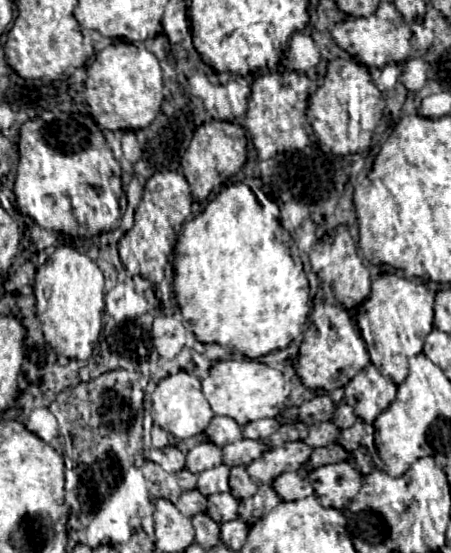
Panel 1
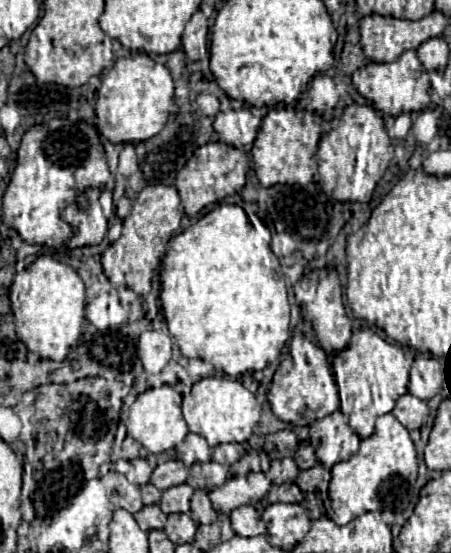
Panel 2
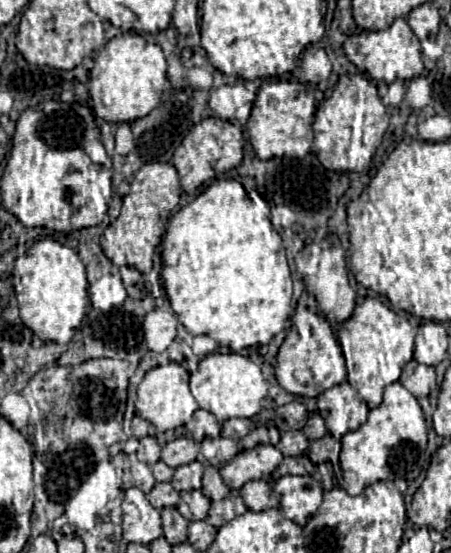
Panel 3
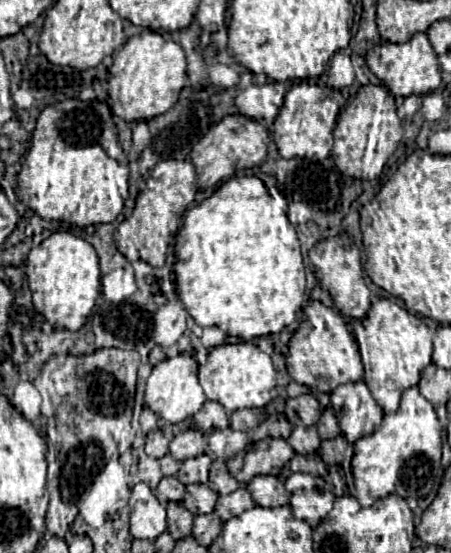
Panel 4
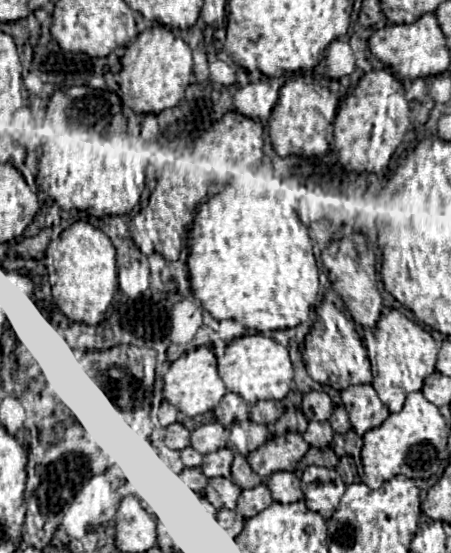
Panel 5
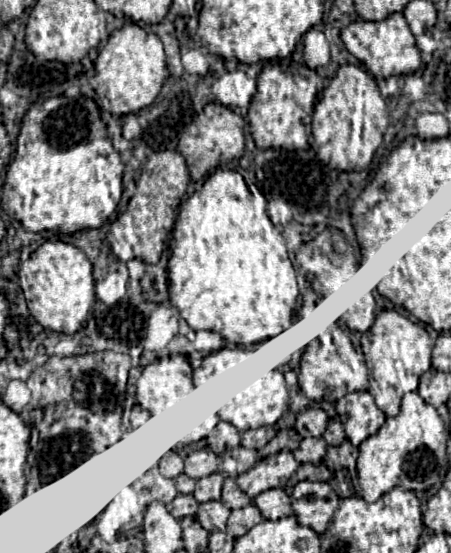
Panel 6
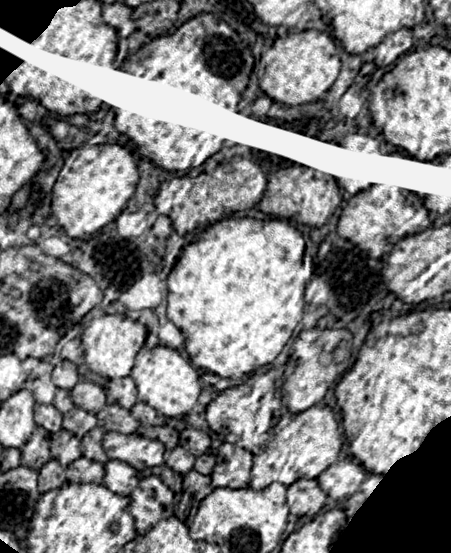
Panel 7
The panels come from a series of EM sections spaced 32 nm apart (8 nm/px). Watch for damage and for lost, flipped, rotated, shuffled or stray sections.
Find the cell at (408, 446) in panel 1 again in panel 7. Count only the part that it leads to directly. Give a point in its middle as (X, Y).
(244, 526)

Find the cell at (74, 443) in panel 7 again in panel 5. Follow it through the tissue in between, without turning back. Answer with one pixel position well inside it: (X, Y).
(221, 493)

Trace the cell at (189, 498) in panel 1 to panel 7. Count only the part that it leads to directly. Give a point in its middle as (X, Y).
(46, 417)

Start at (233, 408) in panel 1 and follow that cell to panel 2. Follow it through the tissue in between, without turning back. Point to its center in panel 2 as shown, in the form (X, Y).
(221, 410)

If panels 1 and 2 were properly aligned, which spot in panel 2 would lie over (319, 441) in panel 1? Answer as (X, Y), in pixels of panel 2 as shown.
(278, 478)

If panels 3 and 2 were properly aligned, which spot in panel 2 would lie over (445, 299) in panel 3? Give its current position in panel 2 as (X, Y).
(442, 333)

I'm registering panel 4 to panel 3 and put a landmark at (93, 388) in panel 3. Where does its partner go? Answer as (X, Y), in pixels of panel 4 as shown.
(103, 380)

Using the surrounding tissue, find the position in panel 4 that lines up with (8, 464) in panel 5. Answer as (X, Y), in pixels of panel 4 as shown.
(29, 452)

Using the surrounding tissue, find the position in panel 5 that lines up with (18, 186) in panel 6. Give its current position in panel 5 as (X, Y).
(53, 162)

